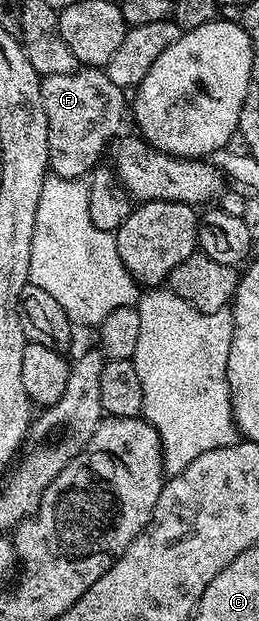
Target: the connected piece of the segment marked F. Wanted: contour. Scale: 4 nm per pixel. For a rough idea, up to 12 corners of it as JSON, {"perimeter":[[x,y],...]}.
{"perimeter":[[100,67],[42,78],[49,171],[81,179],[127,115]]}

